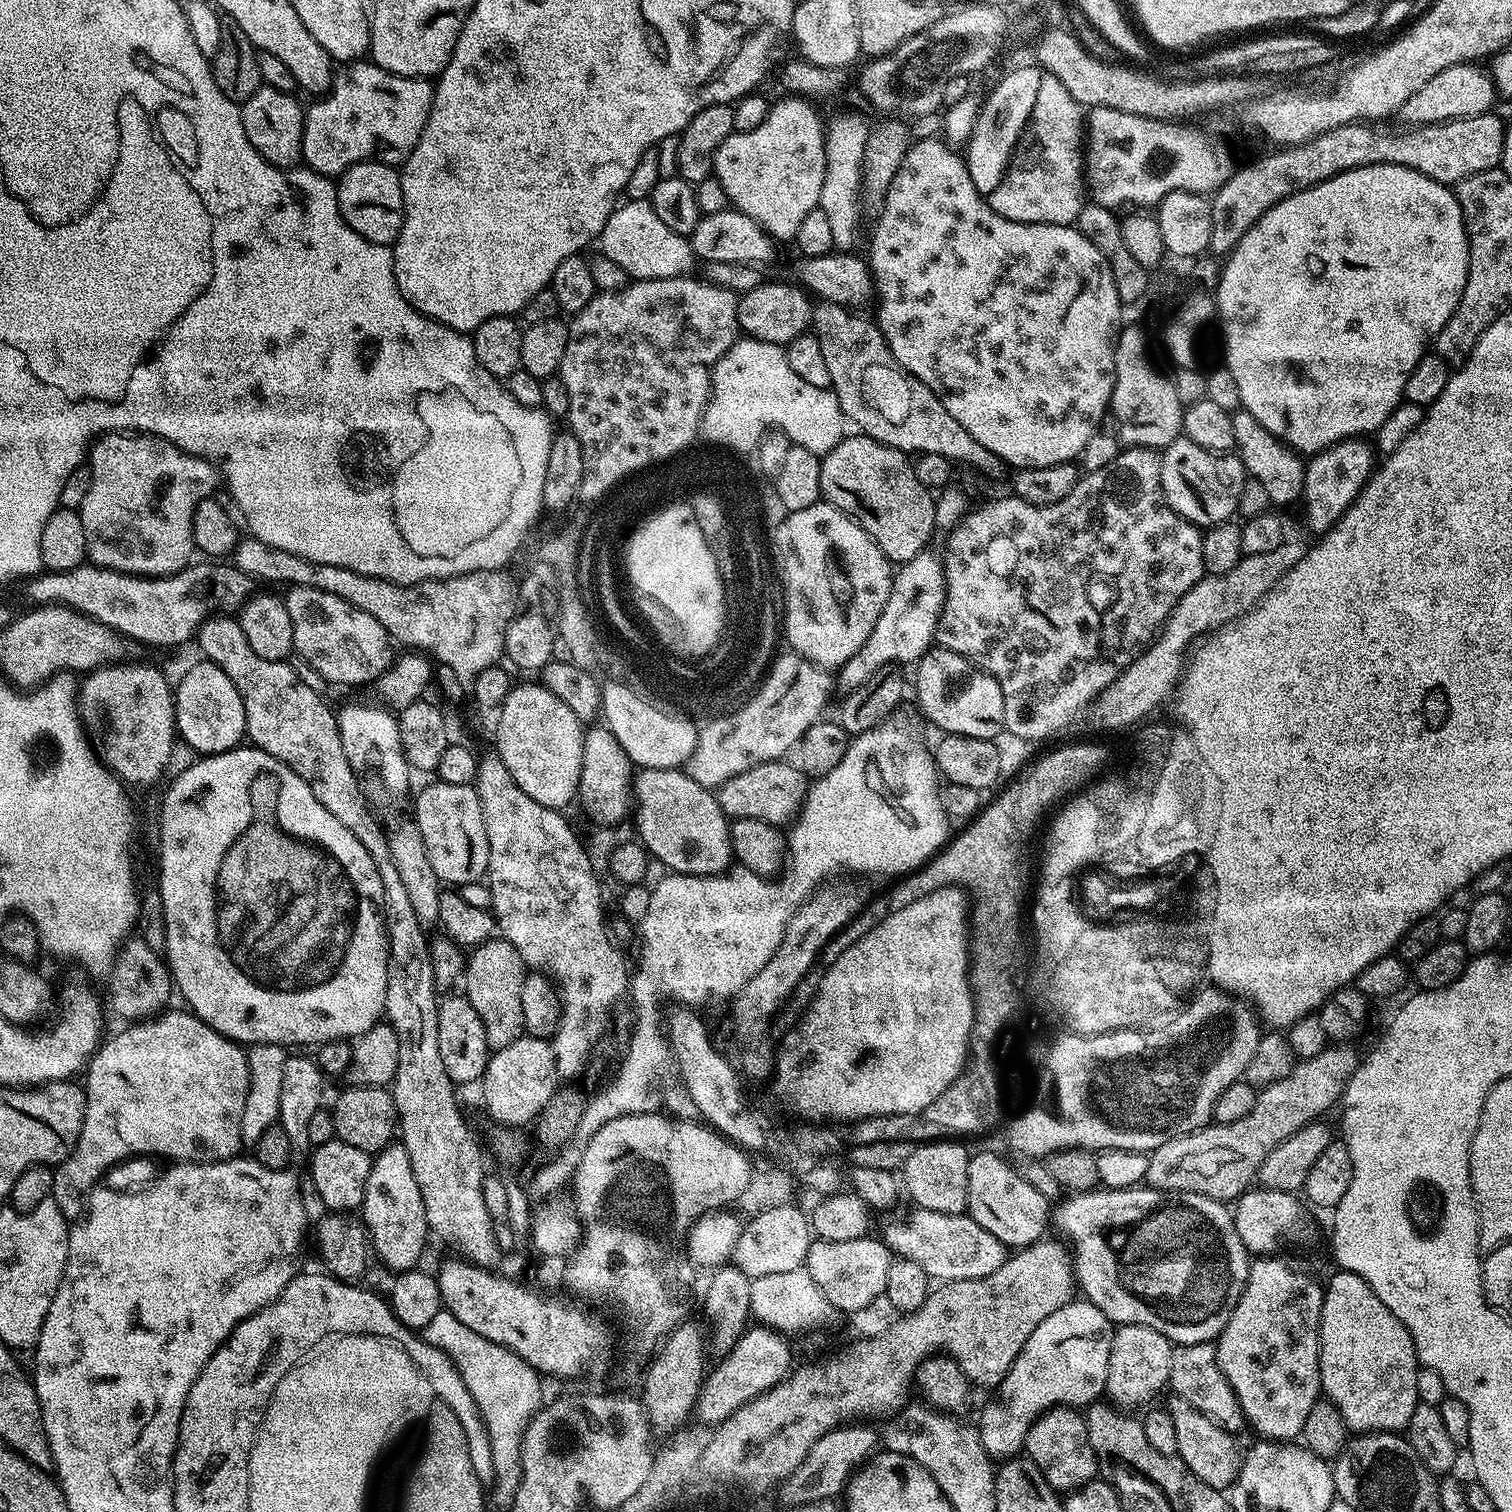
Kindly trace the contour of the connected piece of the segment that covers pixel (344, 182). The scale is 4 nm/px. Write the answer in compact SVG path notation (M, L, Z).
M365 162L349 168L336 184L336 201L344 222L362 238L389 246L396 243L404 221L404 199L400 172L393 165Z

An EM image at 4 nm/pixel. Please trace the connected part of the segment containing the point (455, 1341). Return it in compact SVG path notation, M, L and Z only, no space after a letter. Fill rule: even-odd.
M440 1311L422 1330L422 1339L434 1346L452 1360L453 1366L477 1407L477 1414L485 1426L489 1438L490 1455L493 1458L493 1477L496 1485L492 1488L492 1500L500 1507L507 1509L520 1485L522 1474L522 1438L526 1426L536 1417L542 1407L540 1400L541 1373L527 1364L522 1357L514 1354L482 1334L474 1334L454 1314Z

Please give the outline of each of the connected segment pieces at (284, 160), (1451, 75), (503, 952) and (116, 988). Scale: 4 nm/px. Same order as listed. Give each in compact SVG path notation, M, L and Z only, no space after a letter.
M262 86L249 100L243 101L240 121L246 138L258 150L263 160L270 161L276 168L291 170L301 163L304 155L304 114L297 97L290 92Z
M1475 63L1455 64L1446 70L1436 72L1418 94L1414 94L1404 103L1398 113L1405 125L1443 124L1446 120L1463 120L1469 116L1483 116L1489 111L1492 99L1497 99L1498 89L1491 75L1484 72Z
M503 938L488 939L467 953L462 973L462 992L470 1006L478 1010L478 1018L482 1018L482 1030L489 1049L510 1046L510 1042L525 1035L522 1018L522 986L526 983L524 971L526 965L518 950L514 950L512 943Z
M139 938L129 939L123 945L106 983L112 995L112 1008L122 1019L128 1020L124 1022L144 1022L163 1013L169 1007L172 992L174 996L174 981L167 963Z

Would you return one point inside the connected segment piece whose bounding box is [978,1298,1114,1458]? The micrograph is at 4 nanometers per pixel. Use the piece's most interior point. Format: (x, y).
(1064, 1363)

